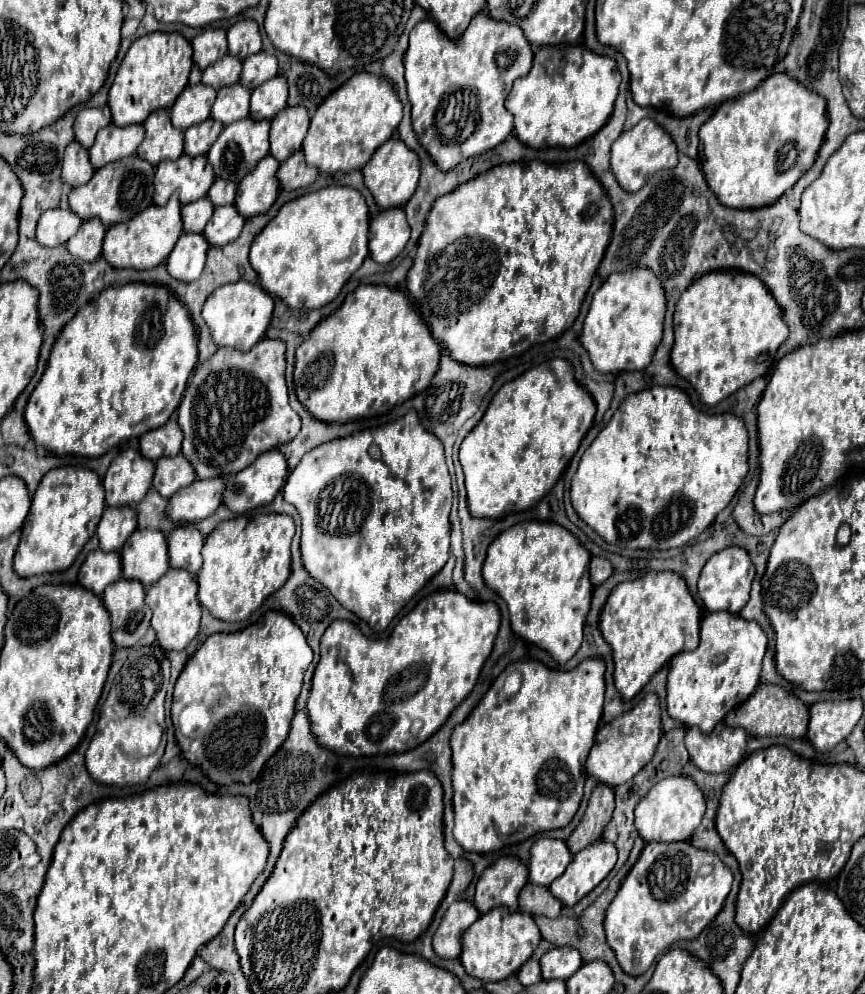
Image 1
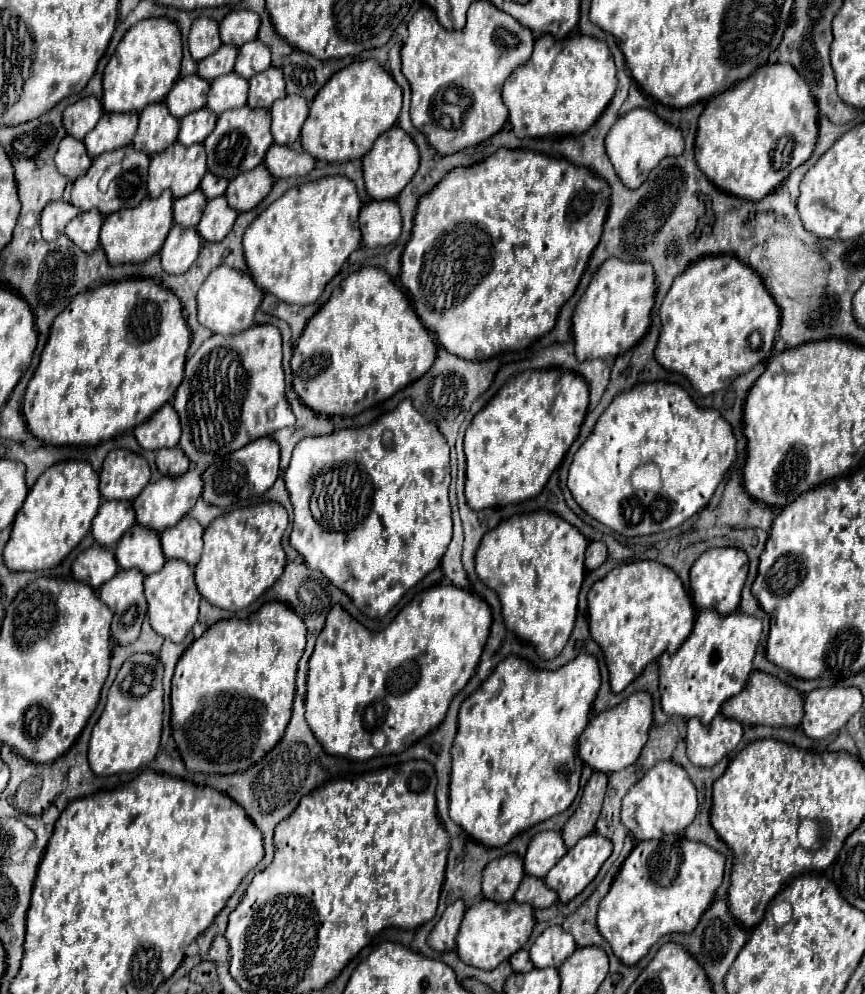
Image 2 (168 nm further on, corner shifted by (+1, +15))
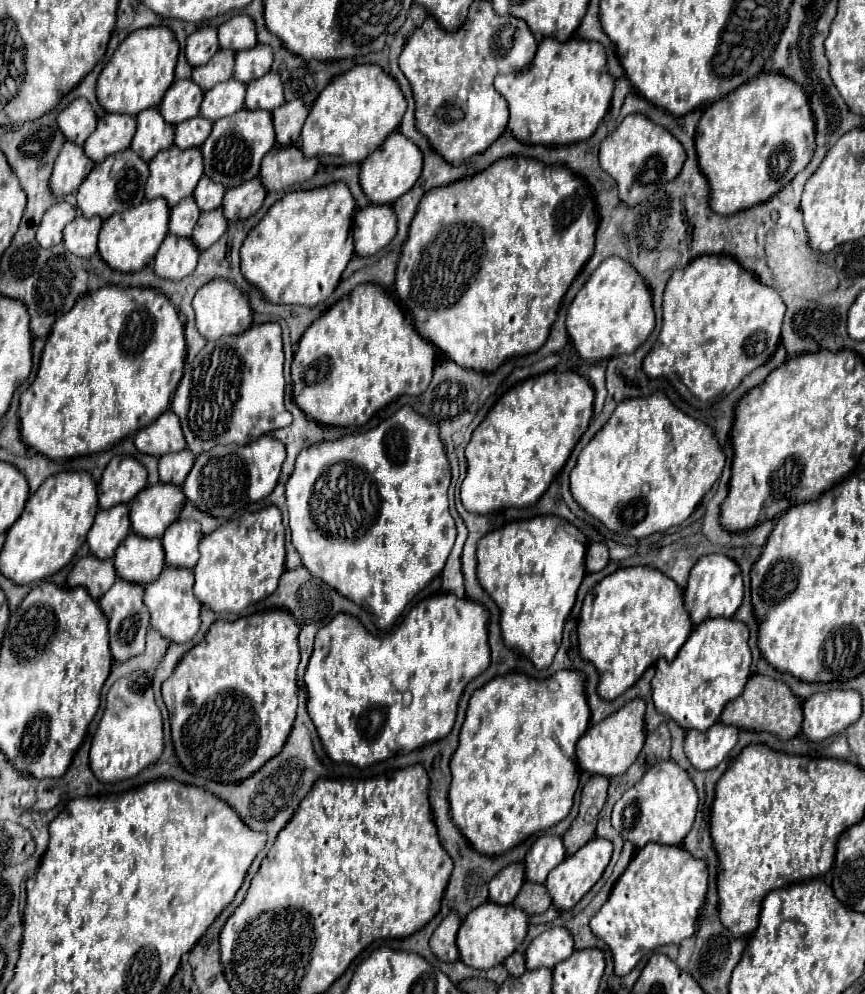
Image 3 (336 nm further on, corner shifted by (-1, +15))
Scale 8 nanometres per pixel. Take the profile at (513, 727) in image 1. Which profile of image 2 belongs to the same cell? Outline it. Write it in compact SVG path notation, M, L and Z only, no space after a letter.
M579 654L575 660L571 660L569 664L561 666L559 670L553 670L553 672L535 670L527 660L519 660L517 656L505 658L495 668L495 672L461 704L461 710L459 710L459 732L457 732L453 748L451 748L451 756L453 756L451 792L449 792L449 808L451 808L449 814L451 814L451 820L457 822L479 844L489 846L489 848L499 848L499 846L505 846L515 834L519 834L519 832L523 832L523 830L527 830L527 828L531 828L531 826L535 826L539 822L545 822L547 818L551 818L555 814L565 812L573 804L573 800L577 796L577 790L579 790L579 776L581 776L583 762L577 756L577 740L579 740L581 732L585 730L585 726L589 722L591 704L593 704L595 694L599 690L599 682L601 682L599 666L597 666L595 656L591 656L591 654Z

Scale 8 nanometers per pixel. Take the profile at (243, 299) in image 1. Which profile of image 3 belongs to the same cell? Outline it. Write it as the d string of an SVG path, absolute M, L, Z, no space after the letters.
M211 280L211 284L199 288L199 292L193 298L193 310L195 310L197 330L207 340L217 340L229 334L241 334L251 326L253 320L249 296L241 288L237 288L231 280Z

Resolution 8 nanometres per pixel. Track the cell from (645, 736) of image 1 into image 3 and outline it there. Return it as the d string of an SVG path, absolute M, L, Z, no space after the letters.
M641 698L631 700L617 712L609 714L599 724L593 724L577 742L577 762L579 768L599 776L619 776L625 772L639 756L645 744L645 702Z

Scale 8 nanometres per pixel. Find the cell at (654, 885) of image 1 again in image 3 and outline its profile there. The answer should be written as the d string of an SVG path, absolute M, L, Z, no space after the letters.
M647 844L639 848L621 874L621 878L615 882L607 902L601 906L601 910L591 918L591 930L595 936L605 940L613 952L615 960L615 974L627 976L637 962L651 952L657 946L663 944L681 944L683 940L691 938L695 934L695 922L699 918L699 912L707 900L707 886L709 886L709 872L707 872L707 860L699 860L691 856L681 846L661 846L661 844Z

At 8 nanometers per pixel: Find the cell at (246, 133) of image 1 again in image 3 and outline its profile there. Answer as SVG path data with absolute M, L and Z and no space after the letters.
M239 110L227 118L221 118L213 124L211 136L203 142L201 154L205 160L205 174L229 188L235 188L259 174L261 158L275 146L275 132L271 112L267 110Z

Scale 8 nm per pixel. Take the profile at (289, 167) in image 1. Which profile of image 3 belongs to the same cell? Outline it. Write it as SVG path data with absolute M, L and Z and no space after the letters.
M273 146L261 162L261 182L267 192L287 190L287 186L309 180L319 166L319 160L303 156L299 146Z

